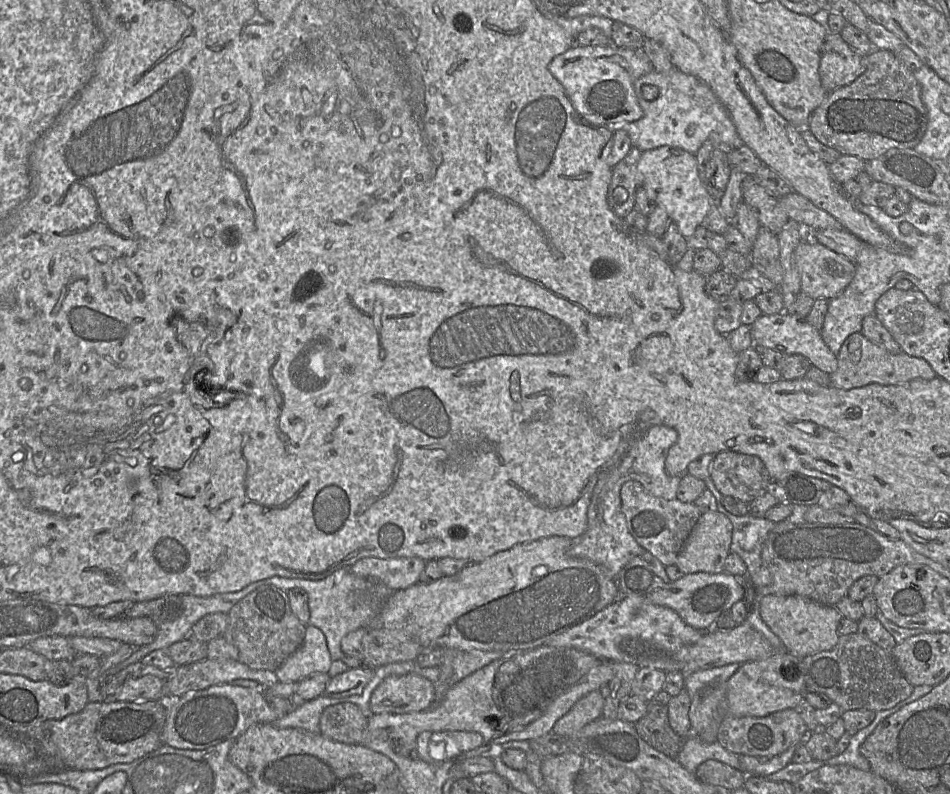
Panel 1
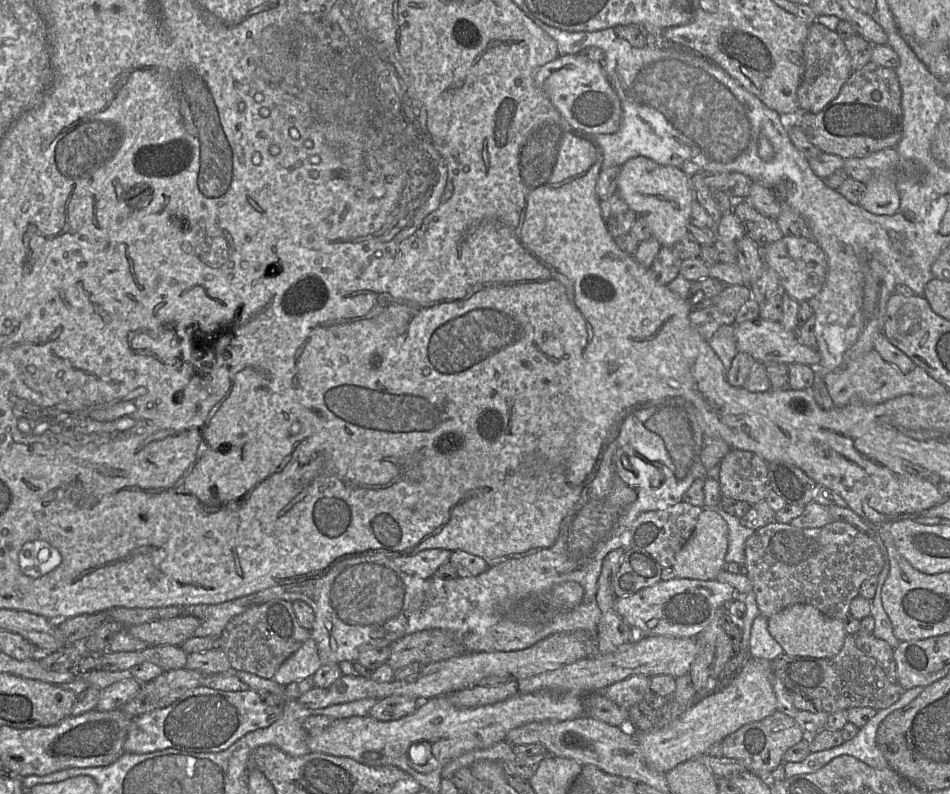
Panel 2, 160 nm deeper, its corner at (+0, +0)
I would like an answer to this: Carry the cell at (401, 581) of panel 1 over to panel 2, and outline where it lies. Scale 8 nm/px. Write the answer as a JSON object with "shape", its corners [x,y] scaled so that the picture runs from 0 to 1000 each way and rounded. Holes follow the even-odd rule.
{"shape":[[[467,691],[444,693],[433,700],[412,703],[416,712],[432,725],[449,729],[456,725],[465,710],[473,708],[475,694]]]}

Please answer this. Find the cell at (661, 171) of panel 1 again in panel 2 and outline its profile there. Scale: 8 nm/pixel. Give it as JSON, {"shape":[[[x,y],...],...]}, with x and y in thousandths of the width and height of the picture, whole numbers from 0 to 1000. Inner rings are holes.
{"shape":[[[679,196],[666,198],[653,209],[648,243],[672,273],[679,277],[685,296],[696,311],[708,311],[724,293],[732,241],[726,230],[726,222],[715,212],[696,208]]]}

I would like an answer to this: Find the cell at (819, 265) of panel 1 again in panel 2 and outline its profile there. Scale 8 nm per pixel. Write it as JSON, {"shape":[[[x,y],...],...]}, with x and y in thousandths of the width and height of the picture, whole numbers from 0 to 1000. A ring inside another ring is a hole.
{"shape":[[[825,296],[821,302],[802,314],[802,325],[805,334],[817,343],[821,354],[821,365],[840,380],[852,379],[867,360],[872,327],[867,316],[855,300]]]}

